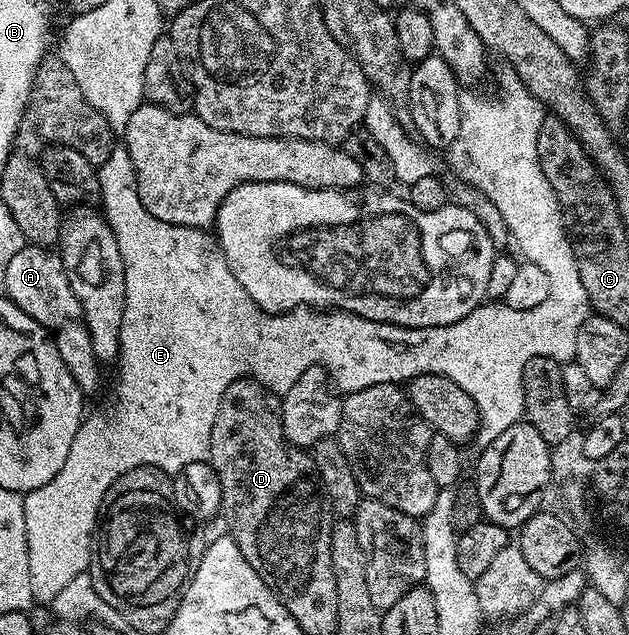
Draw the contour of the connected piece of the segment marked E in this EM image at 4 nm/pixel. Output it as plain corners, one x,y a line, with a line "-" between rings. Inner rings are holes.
508,67
502,69
502,73
497,77
498,97
488,97
485,93
467,93
467,91
460,94
461,118
459,119
459,131
458,137
450,140
447,145
447,152
449,151
448,168
459,179
463,179
471,184
472,187
478,188
484,195
487,195
488,199
495,203
495,206
499,207
499,212
503,215
503,219
506,220
509,228
512,244
514,246
517,244
521,248
522,254
520,253
520,256
525,261
535,263
535,267
539,267
539,271
543,271
543,275
547,275
547,283
549,284
547,299
543,299
543,303
539,303
539,307
531,307
527,311
515,311
503,303
482,303
478,305
475,311
471,311
471,315
459,319
453,325
436,325
435,327
421,327
420,329
408,329
402,325
379,323
371,319
363,319
354,313
318,311
308,307
298,307
289,310
287,313
265,313
251,299
251,295
247,295
247,291
243,291
239,279
235,279
235,275
229,270
229,265
225,262
225,258
222,257
220,248
211,244
210,234
206,230
192,229
186,225
176,225
175,223
167,223
163,219
155,219
155,215
151,215
151,211
147,211
147,207
143,207
143,203
137,194
135,163
131,163
131,155
123,143
114,144
111,155
104,163
97,166
97,178
99,179
99,191
101,192
99,205
103,210
105,221
115,235
115,243
119,243
119,255
123,255
123,271
125,272
125,306
123,307
123,323
119,331
119,347
121,349
117,352
117,360
115,362
115,368
117,368
117,394
113,397
113,414
106,421
101,417
92,417
92,415
86,416
82,420
79,431
75,431
75,439
71,439
71,451
67,451
67,459
63,462
63,467
59,467
59,475
55,475
55,479
51,479
51,483
43,483
43,487
24,494
23,519
27,519
27,567
31,567
31,595
34,602
41,603
41,601
44,601
44,603
50,603
55,599
59,591
62,591
63,587
71,582
71,579
75,579
77,575
86,572
90,568
91,562
95,557
95,534
99,524
101,500
105,498
106,491
112,487
113,482
117,478
122,477
128,469
134,469
140,465
153,465
157,469
162,469
164,473
172,475
178,473
183,467
187,467
187,463
199,463
208,458
213,416
219,407
221,396
227,391
227,387
231,387
231,383
235,383
240,377
252,377
254,381
265,385
272,393
283,395
293,386
295,379
299,379
299,375
303,375
303,371
307,371
307,367
321,365
328,371
338,394
356,393
360,395
363,387
371,387
376,390
379,383
405,383
421,373
443,375
447,379
451,379
451,383
459,383
459,387
463,387
463,391
467,391
467,395
471,395
471,399
475,401
475,407
481,416
475,441
481,447
495,443
495,439
499,439
499,435
503,435
503,431
507,431
507,427
511,427
516,421
524,418
523,375
525,374
527,363
533,357
550,357
562,363
574,360
576,355
576,337
579,335
581,325
584,324
587,318
587,298
585,296
585,288
581,282
579,257
573,254
573,249
569,246
571,238
565,232
565,224
561,218
561,208
555,199
555,191
551,191
551,183
547,183
547,175
543,175
543,167
539,167
537,140
539,139
539,127
543,127
543,119
547,115
547,110
539,99
535,99
529,94
527,87
519,79
517,73
514,73

